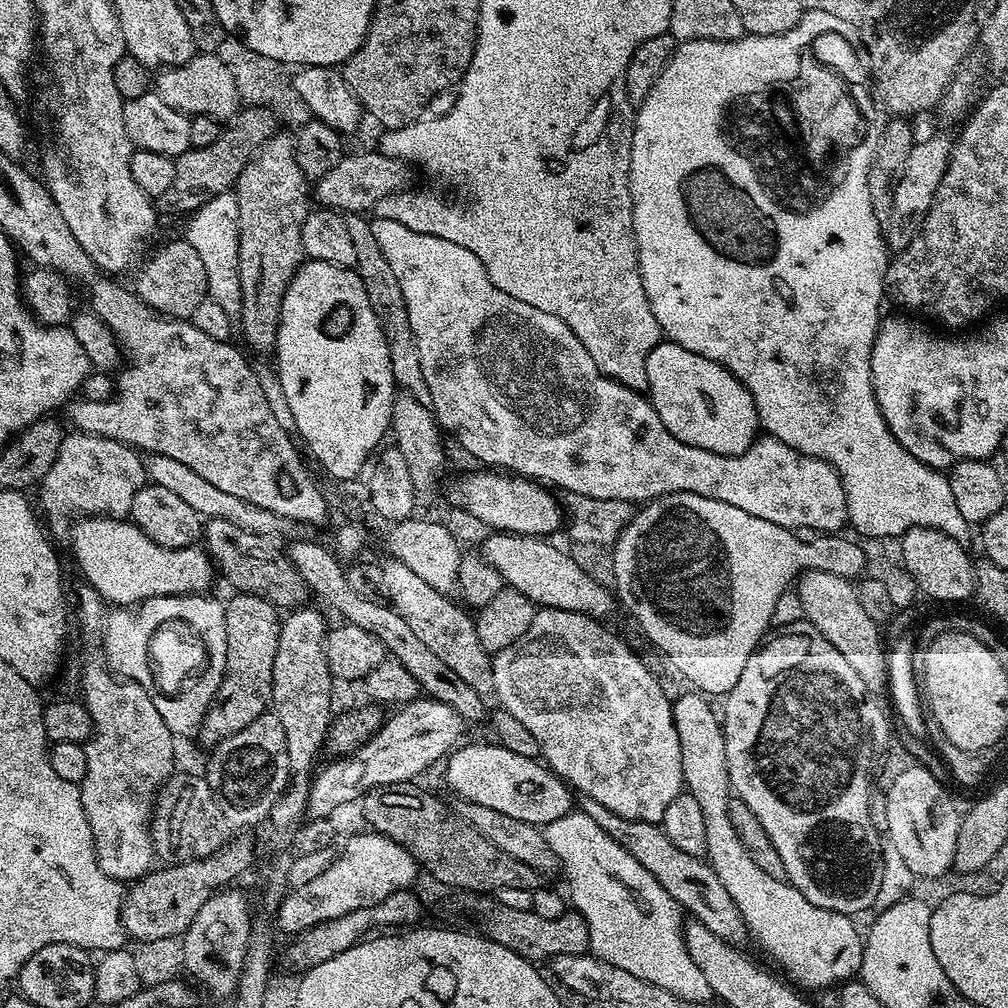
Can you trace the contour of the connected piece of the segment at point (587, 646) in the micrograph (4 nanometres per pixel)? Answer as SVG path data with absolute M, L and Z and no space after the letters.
M540 608L534 622L530 622L530 630L518 638L506 650L495 653L491 657L493 670L494 694L500 698L499 707L505 712L514 714L534 738L538 738L542 760L551 768L561 780L567 782L579 795L589 795L595 801L602 803L614 814L624 819L641 820L644 823L659 825L666 814L666 808L674 798L678 798L684 788L684 775L682 774L682 746L678 738L676 723L672 717L673 701L668 700L662 685L656 681L656 676L632 653L632 648L624 640L619 640L608 628L603 628L601 621L595 616L588 616L584 612L571 612L557 608Z

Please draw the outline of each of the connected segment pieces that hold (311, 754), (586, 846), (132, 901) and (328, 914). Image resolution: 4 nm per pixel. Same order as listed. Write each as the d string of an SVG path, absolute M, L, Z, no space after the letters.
M312 606L293 609L280 625L278 651L274 658L271 703L286 735L290 779L283 794L269 812L270 824L278 830L292 827L305 815L314 770L312 764L320 748L323 749L327 741L327 732L331 727L334 714L334 711L332 712L334 677L325 658L324 643L327 640L327 633L328 625L326 626L323 616L312 609Z
M573 810L568 812L562 818L554 818L554 822L543 825L542 828L546 842L550 842L550 850L554 850L557 861L562 862L562 872L568 876L572 876L572 896L570 892L570 904L573 909L576 909L580 913L580 917L586 922L586 926L590 930L590 942L588 943L589 949L594 950L595 956L600 960L605 960L611 964L618 964L622 970L627 972L635 972L638 978L643 980L650 980L654 986L659 988L668 988L670 994L674 994L678 998L683 1000L698 1000L701 1002L707 1002L708 999L713 999L713 993L711 986L707 984L707 980L704 974L699 972L698 966L694 964L694 959L690 956L690 950L687 948L687 942L685 940L685 925L682 923L676 924L676 912L681 909L678 901L669 899L667 893L663 891L660 884L655 880L654 874L650 873L641 862L638 862L637 858L629 857L627 849L622 845L617 844L614 837L611 836L606 830L602 830L602 827L598 826L598 823L588 819L586 813Z
M240 834L237 838L229 839L212 856L208 856L205 860L191 860L185 864L168 864L167 866L157 867L155 870L149 871L147 874L135 881L124 893L124 905L120 911L120 921L124 927L125 933L129 937L132 936L136 942L146 940L157 940L158 938L170 938L171 936L183 937L186 929L190 926L190 922L194 922L194 914L198 914L198 910L202 910L204 903L208 901L213 891L221 886L231 885L236 879L251 866L256 860L256 844L248 837L248 834Z
M363 831L345 842L340 856L338 852L331 866L318 874L318 878L306 882L306 886L292 888L287 893L280 908L274 912L282 931L291 934L305 932L322 922L342 918L342 914L350 914L350 910L374 906L392 892L413 887L418 873L415 858L398 842L386 838L380 832Z

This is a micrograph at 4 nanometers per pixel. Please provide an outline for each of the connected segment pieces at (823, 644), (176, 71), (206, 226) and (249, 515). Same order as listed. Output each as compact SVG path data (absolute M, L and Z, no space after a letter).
M803 619L794 624L788 624L777 631L777 636L765 639L756 653L746 662L746 667L742 670L742 678L723 697L724 712L722 708L722 723L724 726L724 737L726 738L726 766L730 774L733 793L750 810L754 810L758 822L762 822L762 827L766 829L766 834L770 834L770 842L778 849L778 854L782 858L782 866L786 866L788 883L794 885L803 896L814 906L822 906L831 912L841 912L843 916L852 916L856 912L864 912L869 907L875 905L878 898L878 886L882 883L882 862L884 853L882 851L882 836L876 832L874 825L870 822L870 800L874 793L872 787L872 771L876 768L876 759L883 757L889 751L888 744L888 720L884 717L884 712L880 709L880 704L875 695L868 691L866 682L858 678L854 666L830 646L826 637Z
M197 54L185 64L159 69L154 76L154 90L166 106L174 106L174 110L183 112L189 118L213 116L216 120L228 122L235 117L242 104L233 75L216 54Z
M229 190L210 198L206 203L187 217L188 233L186 239L198 250L203 265L206 266L207 295L222 310L239 313L242 302L242 286L238 270L238 198L235 191Z
M148 454L143 457L144 470L147 479L158 486L166 486L166 490L171 490L178 498L184 499L201 518L215 518L234 522L234 526L242 526L242 530L250 530L259 536L275 537L279 530L282 535L291 537L294 529L293 521L286 520L284 517L274 514L270 510L262 510L262 506L254 506L246 503L242 498L234 498L234 494L225 494L218 490L218 486L210 486L206 478L198 478L190 466L182 466L182 462L177 462L175 458L166 458L155 454Z

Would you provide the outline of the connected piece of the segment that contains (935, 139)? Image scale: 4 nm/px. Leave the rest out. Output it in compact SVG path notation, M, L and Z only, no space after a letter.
M928 136L924 141L913 143L910 159L906 161L906 170L894 190L894 206L890 206L890 218L883 233L884 242L889 253L895 254L906 250L910 242L920 232L920 223L926 218L930 206L934 202L934 194L938 190L938 182L942 182L942 174L948 169L948 159L952 156L951 139L944 136Z

